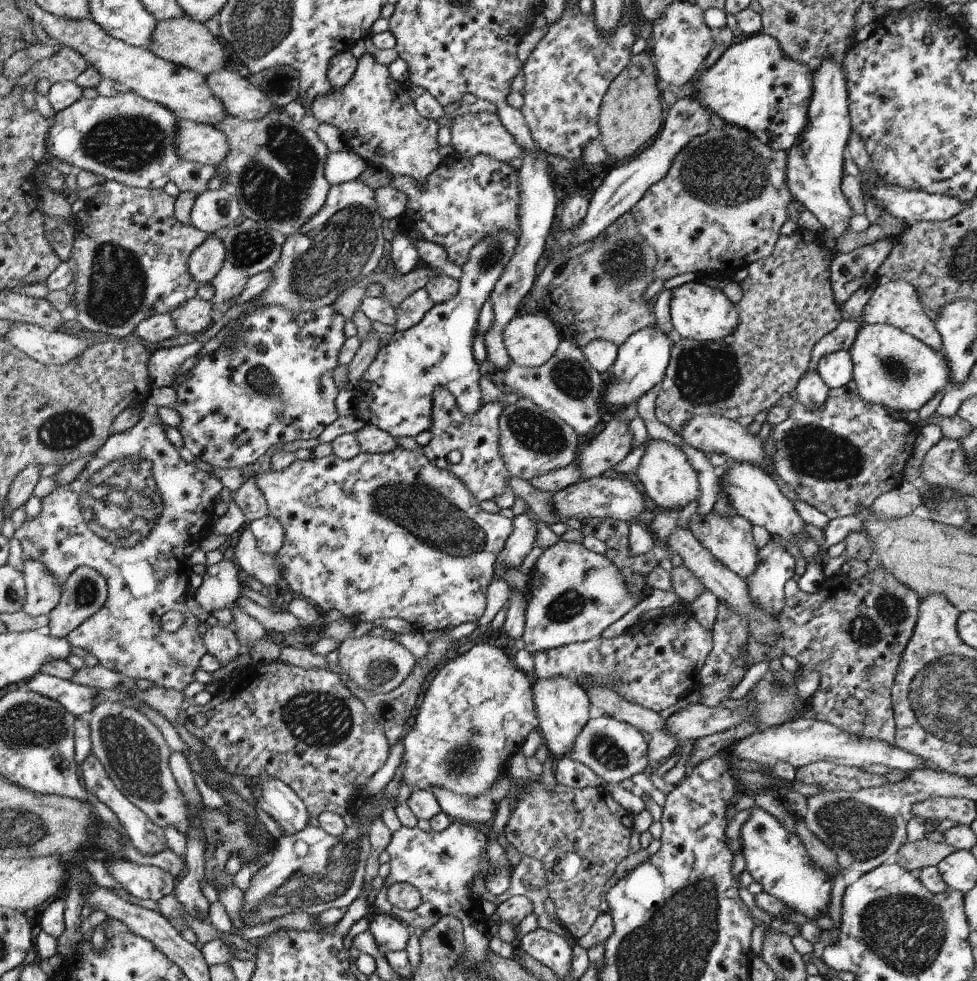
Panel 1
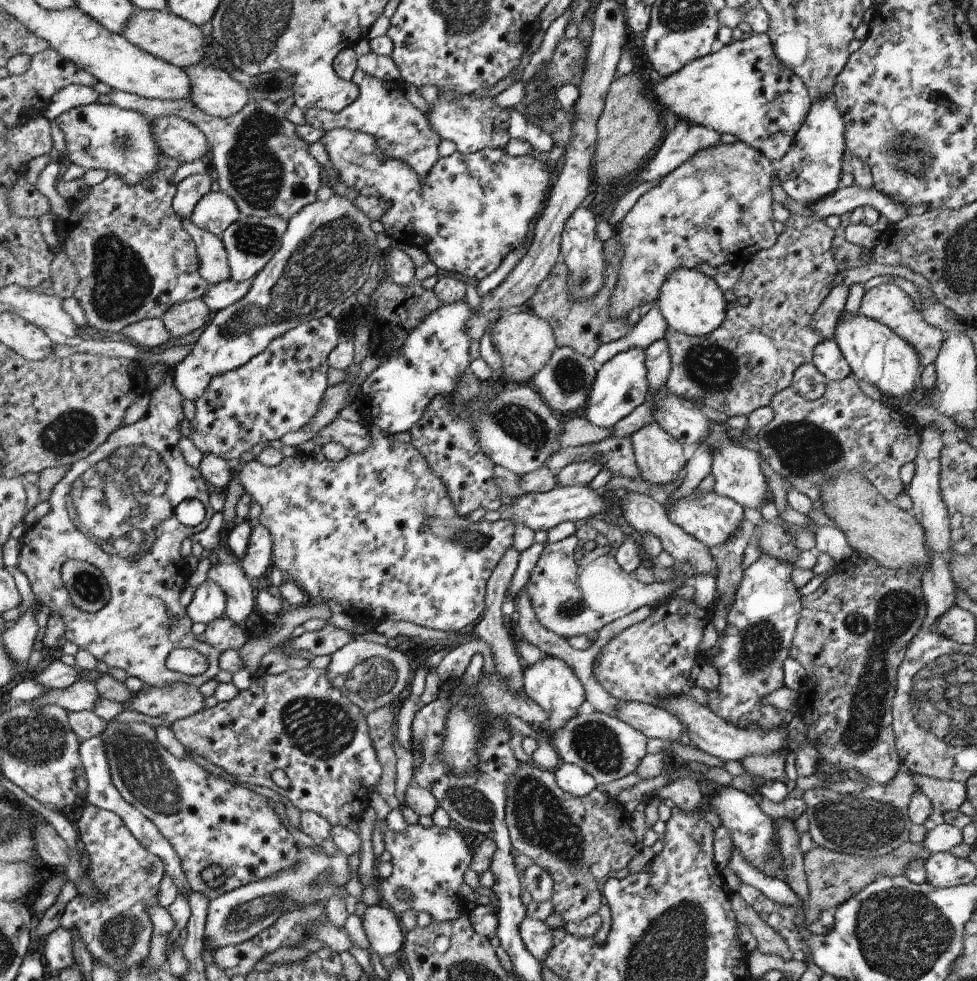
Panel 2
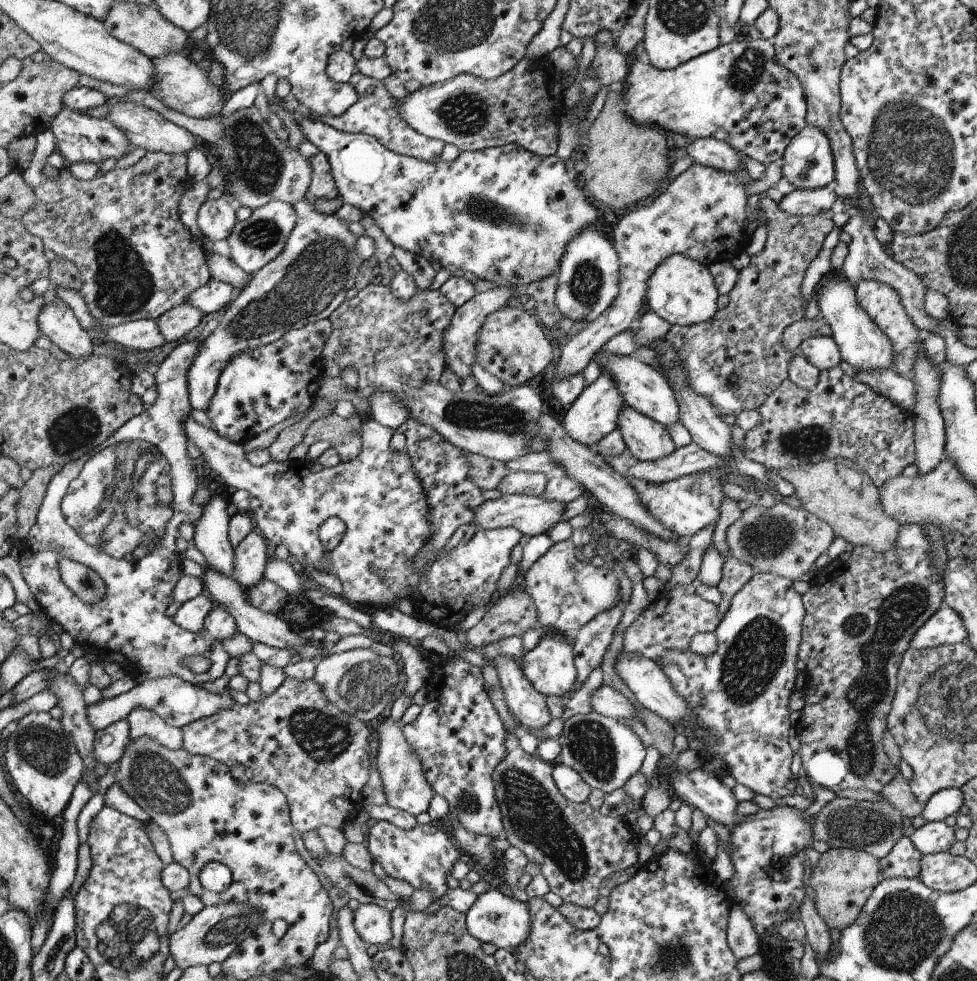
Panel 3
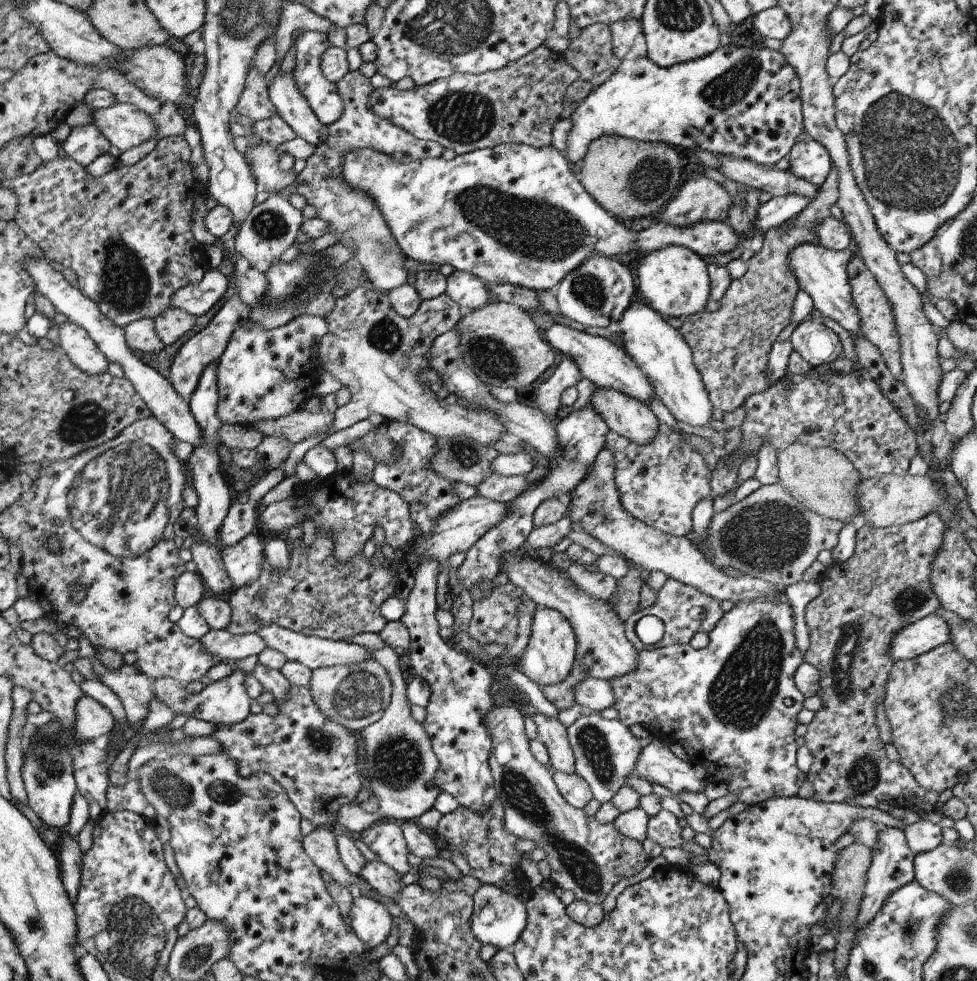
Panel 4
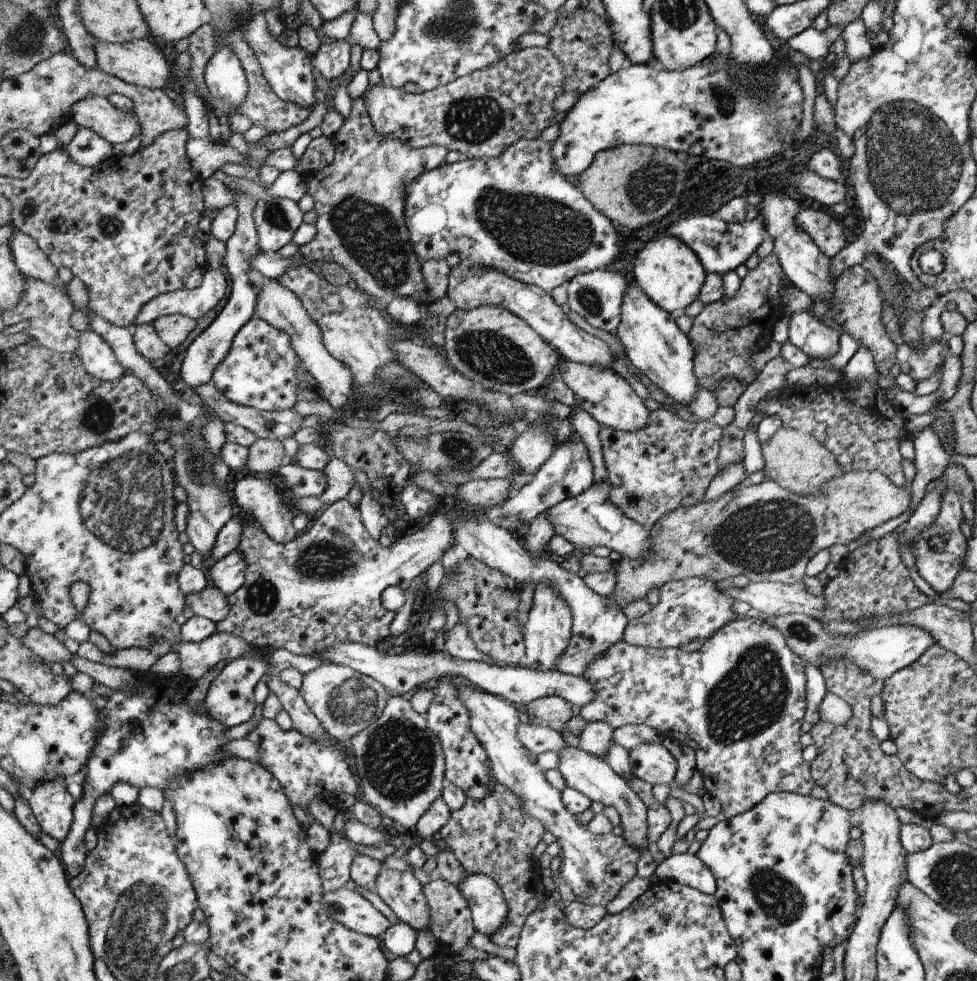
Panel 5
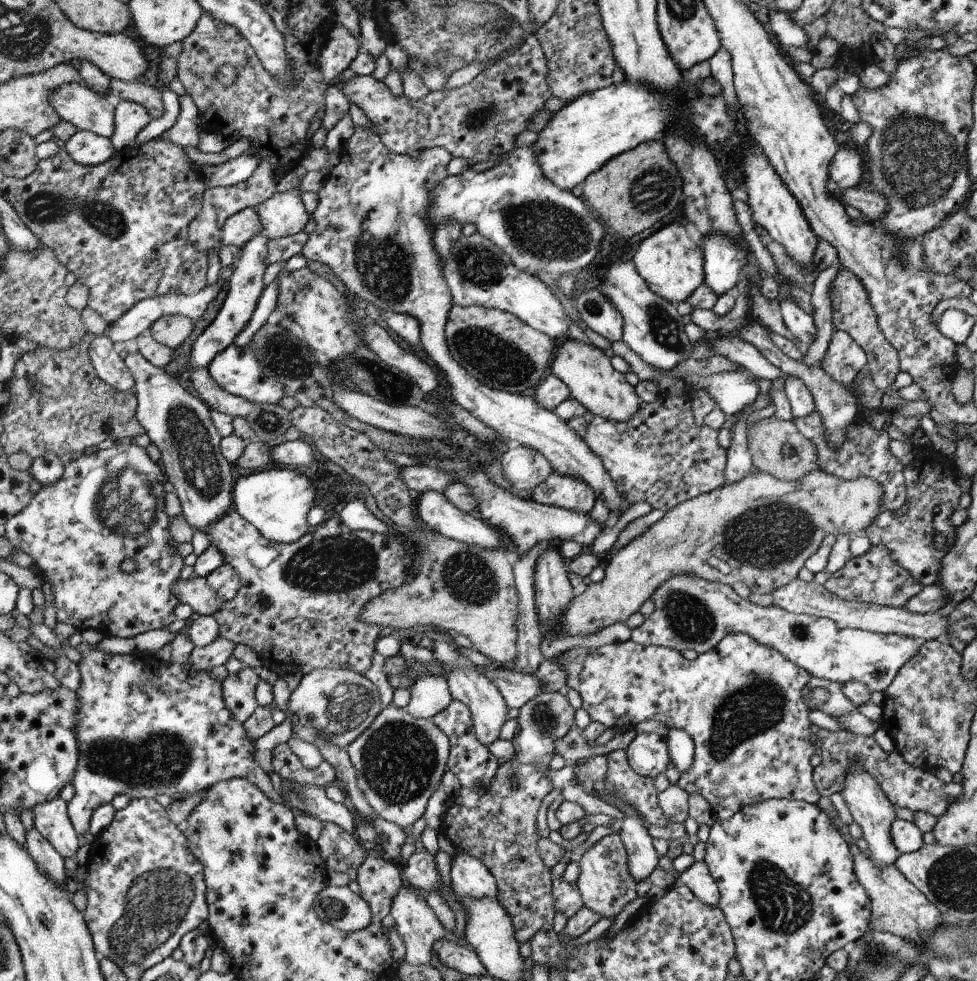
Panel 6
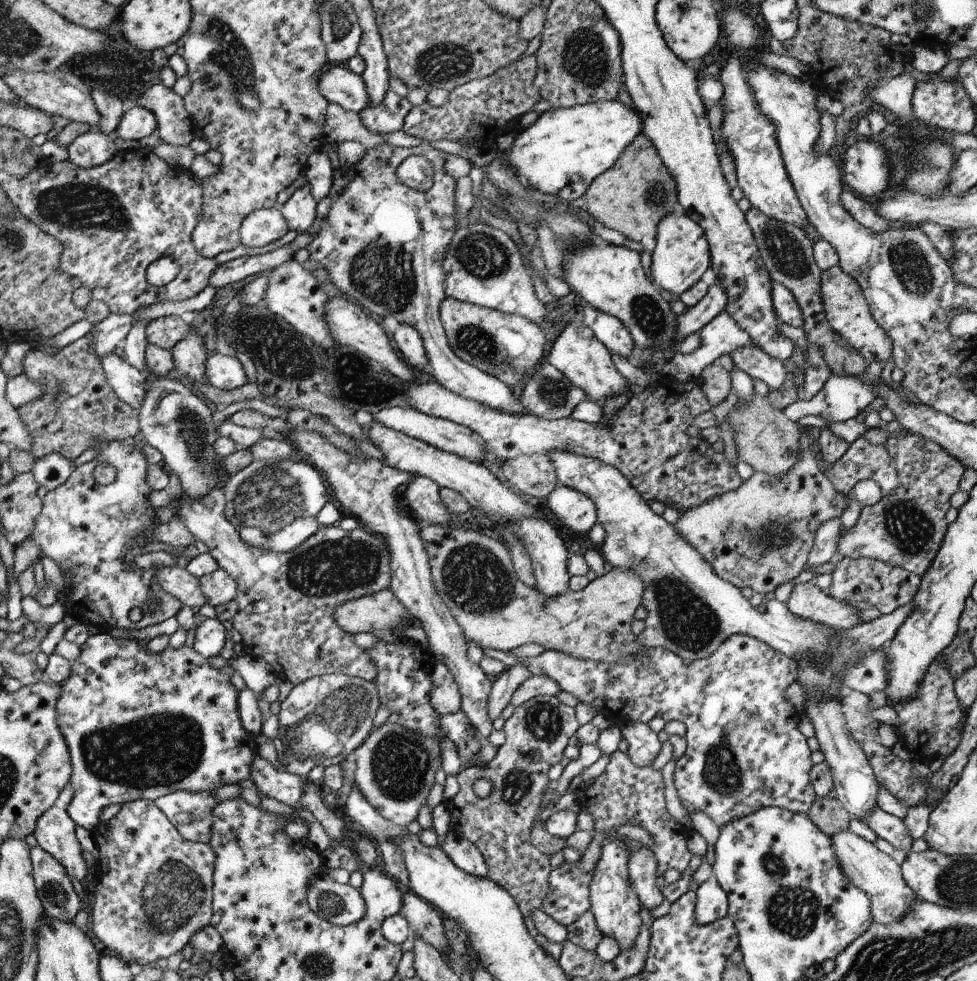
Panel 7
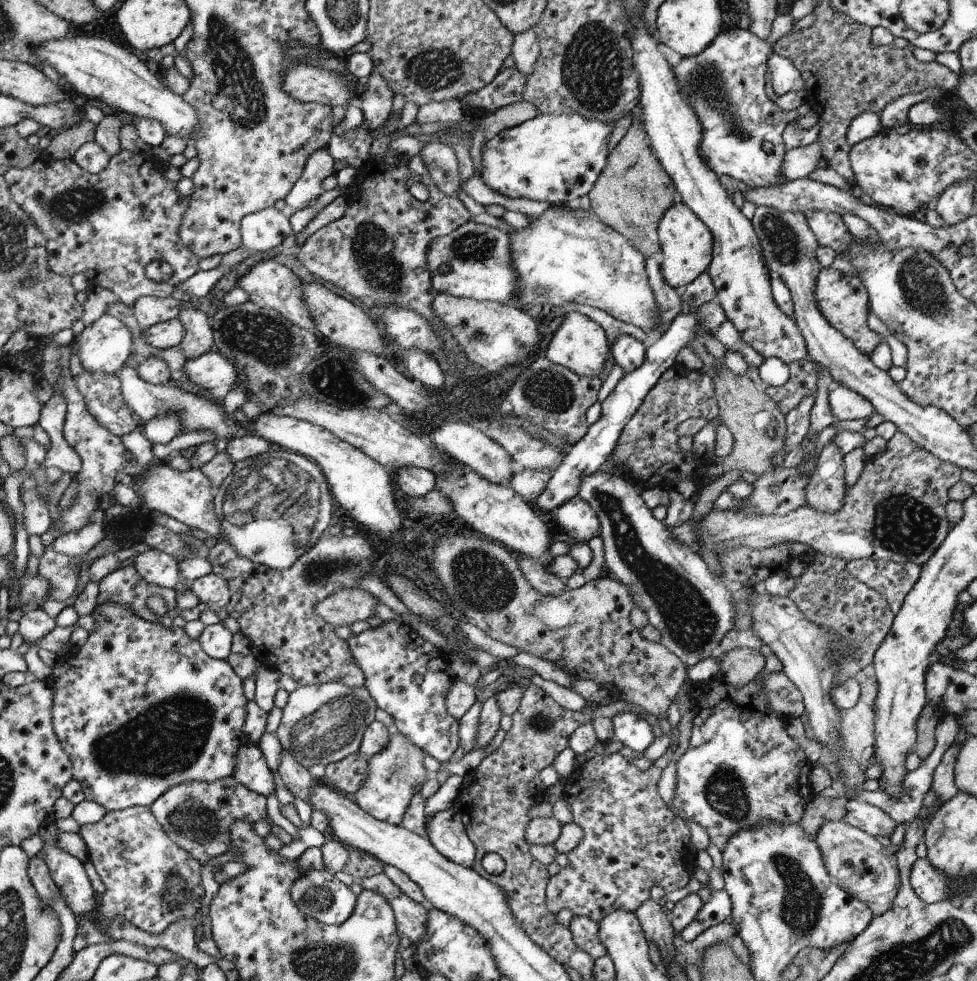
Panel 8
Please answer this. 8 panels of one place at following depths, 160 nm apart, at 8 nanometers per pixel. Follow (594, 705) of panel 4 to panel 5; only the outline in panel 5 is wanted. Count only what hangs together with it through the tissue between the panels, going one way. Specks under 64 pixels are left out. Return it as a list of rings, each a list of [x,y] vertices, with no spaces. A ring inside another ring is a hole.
[[[342,643],[323,651],[318,658],[330,659],[332,663],[353,668],[360,674],[375,678],[386,689],[396,690],[403,695],[408,690],[426,686],[430,680],[436,682],[440,679],[451,678],[456,681],[468,682],[480,690],[498,695],[512,704],[530,704],[533,700],[558,695],[571,702],[574,707],[586,706],[594,698],[593,686],[584,678],[567,675],[550,669],[541,671],[530,667],[487,663],[484,661],[467,661],[453,657],[449,652],[405,652],[399,655],[383,653],[376,647],[369,647],[360,643]]]

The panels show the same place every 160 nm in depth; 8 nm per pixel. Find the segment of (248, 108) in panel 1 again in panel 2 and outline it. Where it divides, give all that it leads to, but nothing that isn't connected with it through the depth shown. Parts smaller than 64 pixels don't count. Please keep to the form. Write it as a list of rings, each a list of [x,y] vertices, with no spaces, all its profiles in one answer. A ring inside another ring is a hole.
[[[204,63],[193,64],[184,70],[188,72],[188,76],[192,80],[192,92],[187,100],[194,103],[196,108],[208,116],[228,118],[242,111],[251,100],[248,91],[237,80],[234,80],[228,72],[216,69],[212,65],[204,65]]]

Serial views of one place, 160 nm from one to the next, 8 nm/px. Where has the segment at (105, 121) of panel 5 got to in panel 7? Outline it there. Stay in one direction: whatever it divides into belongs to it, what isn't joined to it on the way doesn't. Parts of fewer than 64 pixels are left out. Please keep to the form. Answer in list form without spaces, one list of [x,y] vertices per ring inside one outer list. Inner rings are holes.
[[[64,68],[54,72],[30,72],[25,70],[8,71],[1,77],[10,87],[10,90],[20,99],[35,109],[40,109],[48,115],[58,115],[68,120],[88,123],[91,128],[96,128],[102,120],[102,114],[96,108],[95,99],[90,93],[82,77],[78,77]]]

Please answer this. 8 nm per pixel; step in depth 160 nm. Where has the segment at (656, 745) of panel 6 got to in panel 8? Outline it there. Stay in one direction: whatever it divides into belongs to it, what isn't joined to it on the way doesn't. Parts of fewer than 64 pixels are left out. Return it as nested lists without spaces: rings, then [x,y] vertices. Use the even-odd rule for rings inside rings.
[[[632,711],[616,714],[611,718],[615,732],[614,740],[638,752],[644,752],[655,739],[654,729]]]

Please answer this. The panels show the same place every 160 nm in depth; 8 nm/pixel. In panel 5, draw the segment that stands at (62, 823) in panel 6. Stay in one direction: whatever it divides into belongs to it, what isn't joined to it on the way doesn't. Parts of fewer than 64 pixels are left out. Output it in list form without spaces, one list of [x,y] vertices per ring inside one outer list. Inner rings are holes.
[[[62,777],[40,783],[29,793],[28,804],[42,832],[62,844],[74,822],[75,797],[66,790]]]

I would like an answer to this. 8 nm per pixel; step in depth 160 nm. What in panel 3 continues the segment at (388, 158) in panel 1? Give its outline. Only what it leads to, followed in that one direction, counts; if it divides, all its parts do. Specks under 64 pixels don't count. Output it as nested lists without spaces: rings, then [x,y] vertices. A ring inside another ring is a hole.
[[[358,70],[351,76],[349,82],[357,92],[357,101],[344,113],[337,117],[318,117],[327,125],[331,125],[345,133],[362,133],[376,137],[382,144],[399,155],[408,155],[415,159],[428,162],[442,160],[443,148],[446,143],[440,139],[431,139],[413,129],[399,112],[399,106],[394,108],[394,98],[388,94],[382,82],[369,76],[364,76]]]

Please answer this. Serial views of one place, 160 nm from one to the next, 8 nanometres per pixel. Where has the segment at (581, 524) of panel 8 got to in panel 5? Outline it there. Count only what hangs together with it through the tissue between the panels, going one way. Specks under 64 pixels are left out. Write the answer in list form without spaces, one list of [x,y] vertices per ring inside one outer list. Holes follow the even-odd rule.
[[[578,434],[563,445],[556,446],[548,460],[537,470],[534,479],[524,485],[519,491],[511,493],[501,505],[481,511],[492,523],[505,528],[516,535],[522,524],[530,524],[538,515],[544,514],[549,508],[563,500],[578,496],[593,485],[592,461],[586,445],[579,439]]]

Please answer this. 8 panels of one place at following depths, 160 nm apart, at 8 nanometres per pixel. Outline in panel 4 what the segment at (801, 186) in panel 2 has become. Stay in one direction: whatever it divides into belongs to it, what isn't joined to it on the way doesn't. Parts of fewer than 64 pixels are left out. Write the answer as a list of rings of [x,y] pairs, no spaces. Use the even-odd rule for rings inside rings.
[[[812,138],[796,143],[788,153],[788,158],[790,158],[788,171],[817,185],[825,183],[833,167],[826,147]]]

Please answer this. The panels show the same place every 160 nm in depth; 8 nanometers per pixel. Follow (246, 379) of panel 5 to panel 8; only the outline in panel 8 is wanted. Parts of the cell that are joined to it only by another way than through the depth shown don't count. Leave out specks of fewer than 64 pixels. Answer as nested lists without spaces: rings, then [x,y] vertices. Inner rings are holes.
[[[215,349],[186,359],[183,366],[184,380],[197,385],[199,388],[210,389],[220,386],[232,386],[236,380],[236,366],[222,353]]]

